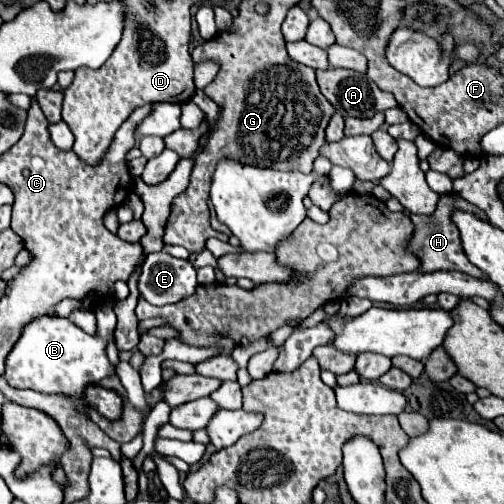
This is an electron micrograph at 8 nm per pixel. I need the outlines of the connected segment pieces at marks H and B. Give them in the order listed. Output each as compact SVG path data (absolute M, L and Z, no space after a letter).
M443 194L437 202L437 210L431 216L419 216L419 214L411 214L411 220L415 224L415 234L411 238L411 252L415 252L417 258L421 258L421 272L435 272L435 270L459 270L465 272L469 276L475 278L485 278L485 274L469 262L469 258L463 254L463 246L461 246L461 238L459 238L459 230L451 220L451 214L455 210L461 212L471 212L475 214L479 220L489 220L487 214L483 210L479 210L477 206L471 206L469 202L465 202L459 194Z
M99 306L95 310L97 316L97 334L89 336L81 328L77 328L67 318L59 316L43 316L31 322L31 326L25 326L21 338L17 340L15 348L7 356L7 368L5 368L5 380L13 388L21 390L35 390L41 394L63 394L69 396L75 402L77 412L87 414L87 402L85 402L85 388L101 378L111 376L115 372L113 364L109 362L105 354L107 340L113 338L115 332L115 312L109 306Z

